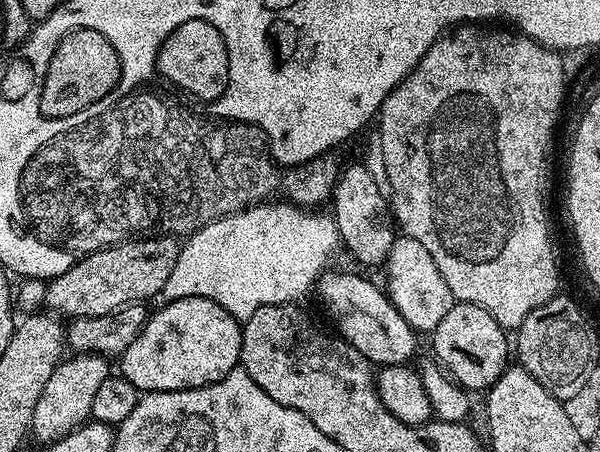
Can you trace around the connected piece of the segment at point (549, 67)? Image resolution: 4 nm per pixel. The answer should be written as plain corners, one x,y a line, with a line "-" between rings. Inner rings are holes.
462,24
438,38
423,60
419,60
417,67
390,92
381,105
379,137
383,164
387,166
387,180
391,180
388,201
400,233
411,236
411,240
419,240
419,244
431,252
431,260
435,260
439,272
443,272
443,280
447,280
447,288
451,288
457,302
483,308
506,332
516,332
523,320
535,312
535,308
547,304
559,294
557,258
553,255
553,238
549,235
549,210
545,207
545,197
549,194
549,145
553,142
553,129
557,126
557,117
565,102
567,77
562,59
558,51
540,46
526,34
510,32
505,28
486,28
481,24

